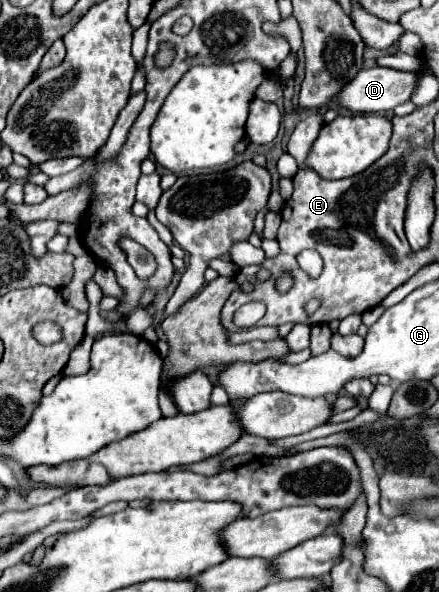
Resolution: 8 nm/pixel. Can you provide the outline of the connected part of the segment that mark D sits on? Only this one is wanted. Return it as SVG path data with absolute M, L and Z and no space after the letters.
M375 66L369 70L361 70L359 76L355 76L355 80L347 84L347 88L339 94L339 102L343 108L349 108L353 112L385 112L411 100L417 80L419 80L417 72L401 72L393 68Z

